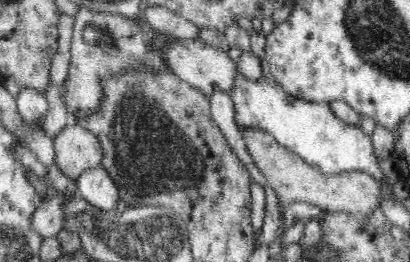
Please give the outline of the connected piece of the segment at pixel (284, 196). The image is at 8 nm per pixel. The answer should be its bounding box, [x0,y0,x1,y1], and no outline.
[240,130,387,225]

